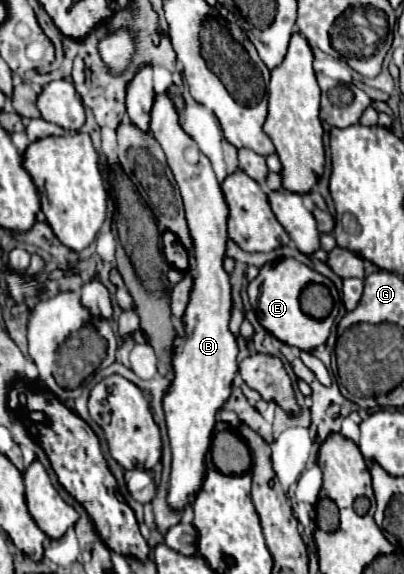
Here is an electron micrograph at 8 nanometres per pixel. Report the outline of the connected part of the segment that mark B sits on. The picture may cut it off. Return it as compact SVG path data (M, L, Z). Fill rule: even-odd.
M159 94L151 112L151 132L165 150L167 164L179 186L189 236L193 238L195 276L189 304L183 314L183 334L173 342L173 380L163 396L163 412L171 442L171 474L167 504L171 510L183 510L189 496L197 494L205 480L205 454L211 446L215 416L231 396L231 384L237 374L237 338L229 330L231 320L231 282L223 268L227 242L227 202L215 178L211 162L201 154L195 140L179 126L177 112L167 94ZM201 154L201 156L199 156Z

